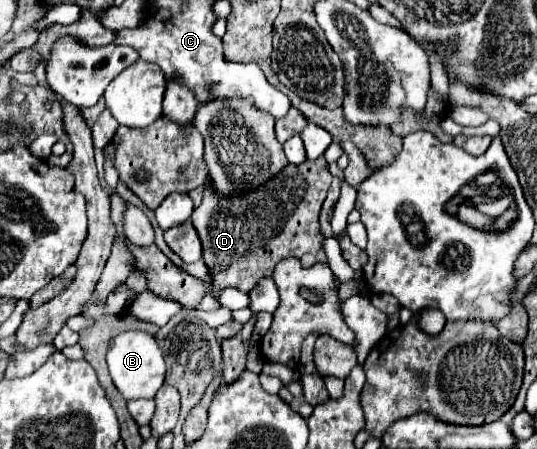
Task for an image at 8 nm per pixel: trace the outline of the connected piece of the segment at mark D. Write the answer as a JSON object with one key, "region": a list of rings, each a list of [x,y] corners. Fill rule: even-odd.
{"region":[[[318,158],[314,162],[306,160],[300,166],[286,164],[278,174],[274,174],[264,184],[256,186],[254,190],[248,190],[244,194],[234,196],[222,196],[214,190],[212,182],[206,180],[204,186],[204,198],[198,208],[192,212],[192,224],[200,236],[202,242],[202,260],[208,266],[208,272],[212,276],[210,284],[210,296],[218,300],[220,292],[224,288],[238,288],[242,292],[250,292],[260,278],[272,276],[274,266],[284,258],[298,258],[304,268],[310,268],[318,262],[326,262],[324,254],[324,236],[320,232],[320,208],[326,198],[326,192],[330,188],[332,174],[328,172],[328,164],[324,158]]]}

